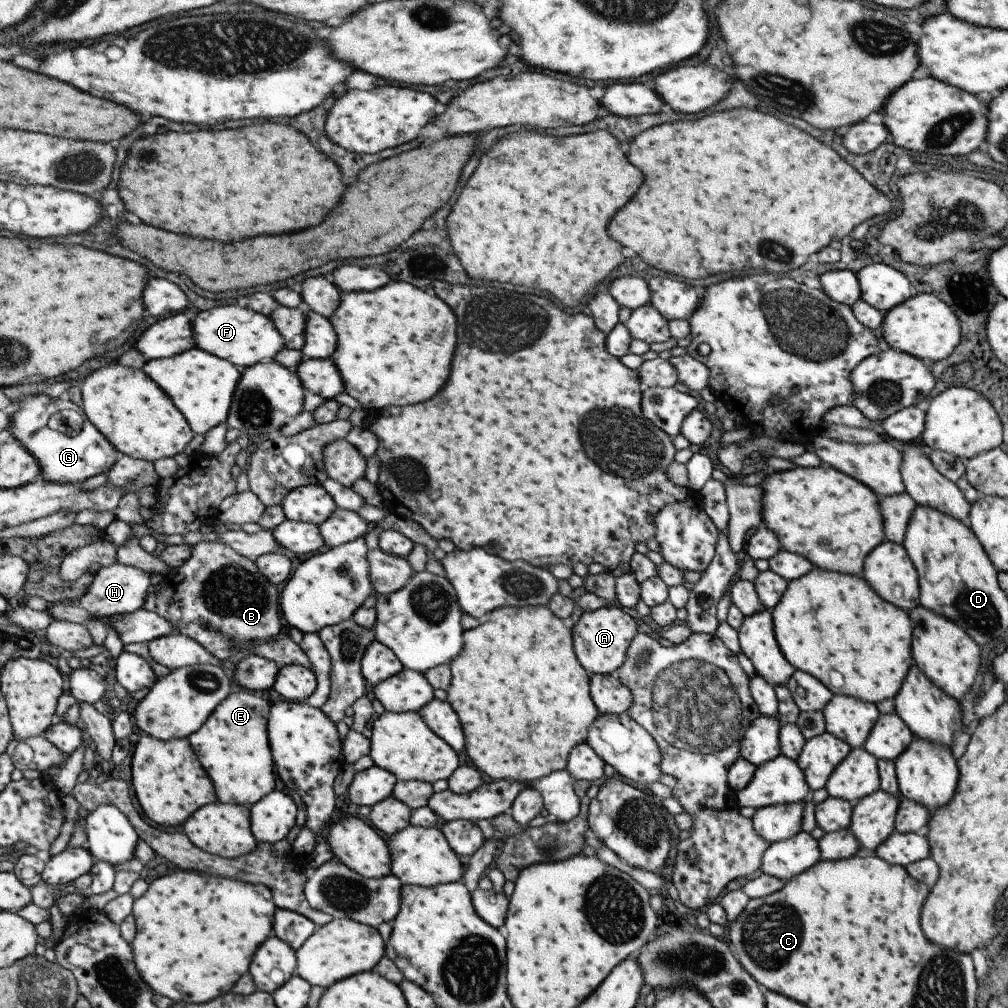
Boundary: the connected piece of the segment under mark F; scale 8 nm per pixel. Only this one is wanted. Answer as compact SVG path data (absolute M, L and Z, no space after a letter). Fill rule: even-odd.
M216 306L206 311L192 311L196 346L219 358L231 361L242 370L263 361L273 361L286 346L285 337L270 317L247 306Z

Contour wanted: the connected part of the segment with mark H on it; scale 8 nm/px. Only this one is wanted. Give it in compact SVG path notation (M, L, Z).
M115 563L101 567L95 580L88 588L87 594L79 599L79 604L94 617L109 619L119 615L130 615L133 611L143 609L151 592L151 573L143 569Z

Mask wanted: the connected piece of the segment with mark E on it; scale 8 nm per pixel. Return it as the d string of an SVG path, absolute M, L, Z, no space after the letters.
M235 689L207 722L188 739L203 768L214 781L218 800L252 806L277 788L275 760L270 748L270 708L265 698L245 689Z

